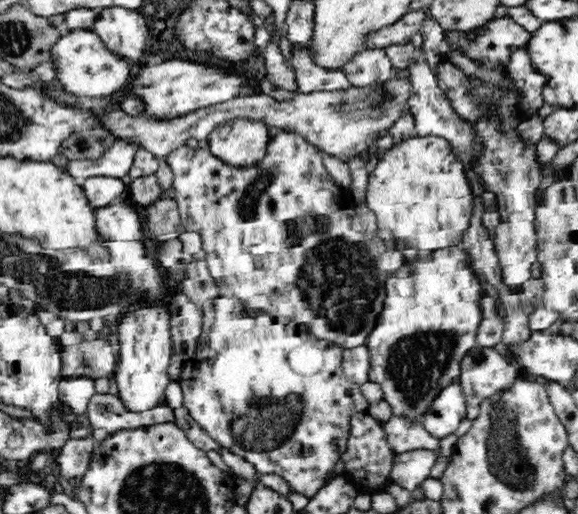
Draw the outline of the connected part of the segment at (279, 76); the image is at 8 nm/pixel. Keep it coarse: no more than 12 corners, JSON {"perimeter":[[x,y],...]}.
{"perimeter":[[275,40],[265,53],[273,89],[297,92],[295,72]]}

